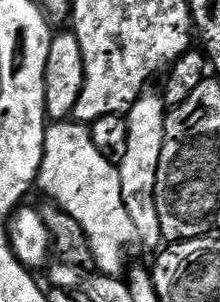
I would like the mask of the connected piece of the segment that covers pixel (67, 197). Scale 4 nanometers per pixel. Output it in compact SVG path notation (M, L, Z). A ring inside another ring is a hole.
M55 121L48 126L37 187L47 194L50 202L69 213L69 217L85 229L85 237L89 237L93 249L95 267L102 274L122 276L128 266L127 250L136 242L135 230L133 221L129 221L129 209L125 209L121 197L118 166L97 153L90 126L78 121Z

